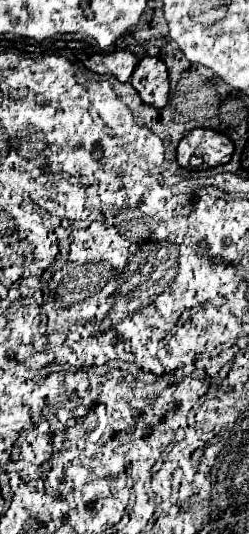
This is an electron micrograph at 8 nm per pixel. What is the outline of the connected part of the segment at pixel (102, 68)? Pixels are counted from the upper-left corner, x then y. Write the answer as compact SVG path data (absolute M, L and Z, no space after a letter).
M115 51L115 53L99 53L87 61L89 69L101 75L113 75L119 81L129 81L133 69L139 59L131 51Z

